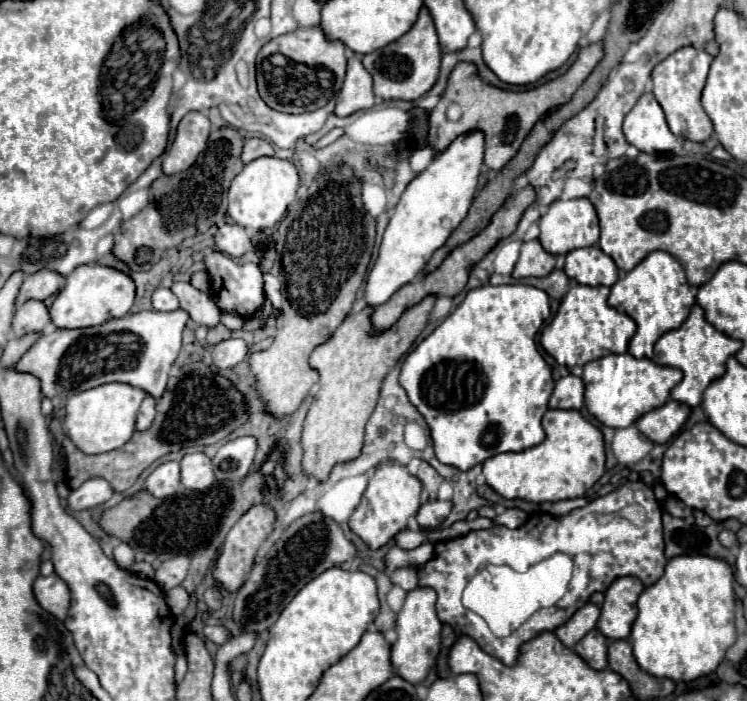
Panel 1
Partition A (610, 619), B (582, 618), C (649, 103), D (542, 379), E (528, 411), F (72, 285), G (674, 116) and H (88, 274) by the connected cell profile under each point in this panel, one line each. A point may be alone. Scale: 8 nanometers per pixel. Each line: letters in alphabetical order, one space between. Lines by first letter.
A
B
C
D E
F H
G

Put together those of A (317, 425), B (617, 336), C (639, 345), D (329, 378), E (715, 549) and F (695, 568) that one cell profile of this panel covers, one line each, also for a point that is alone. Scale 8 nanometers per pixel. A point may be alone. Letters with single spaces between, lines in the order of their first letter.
A D
B
C
E
F

